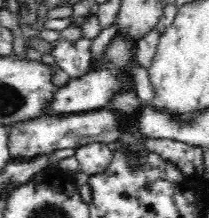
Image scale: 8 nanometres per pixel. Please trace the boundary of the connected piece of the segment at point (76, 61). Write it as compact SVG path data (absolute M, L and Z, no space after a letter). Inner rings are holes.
M61 36L53 43L51 56L63 72L67 72L72 80L83 78L91 72L91 44L93 39L81 37L75 42Z

